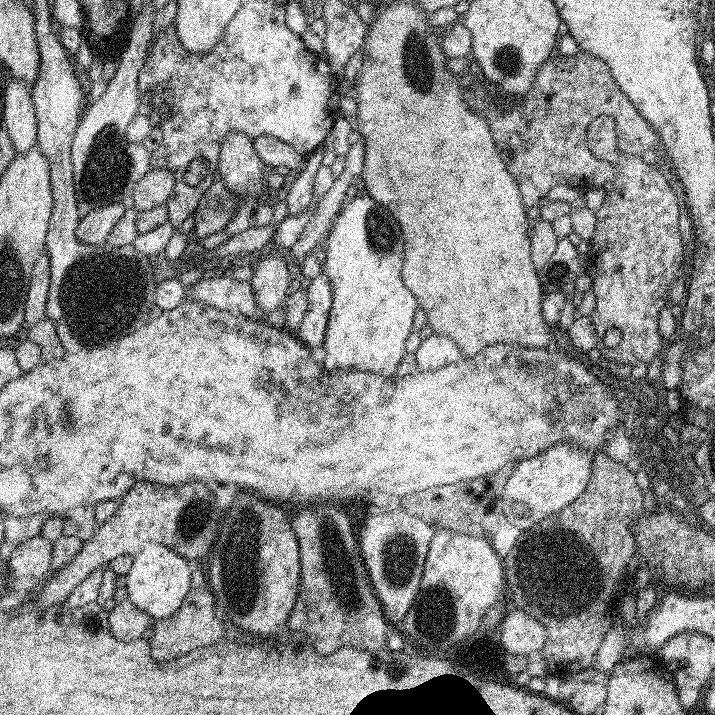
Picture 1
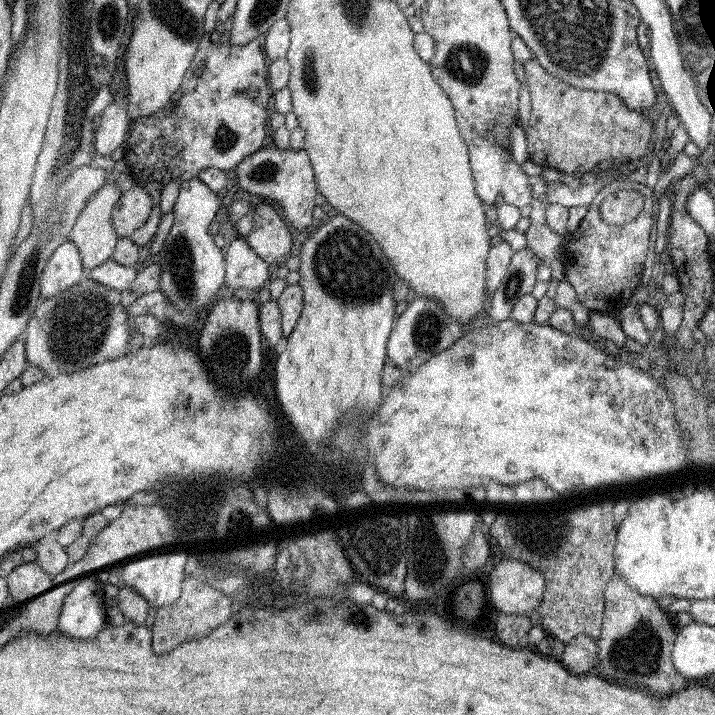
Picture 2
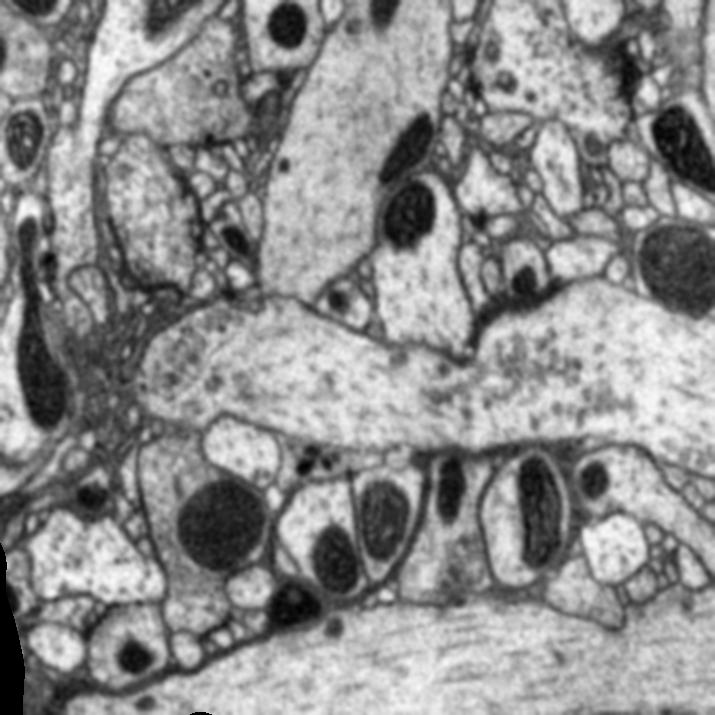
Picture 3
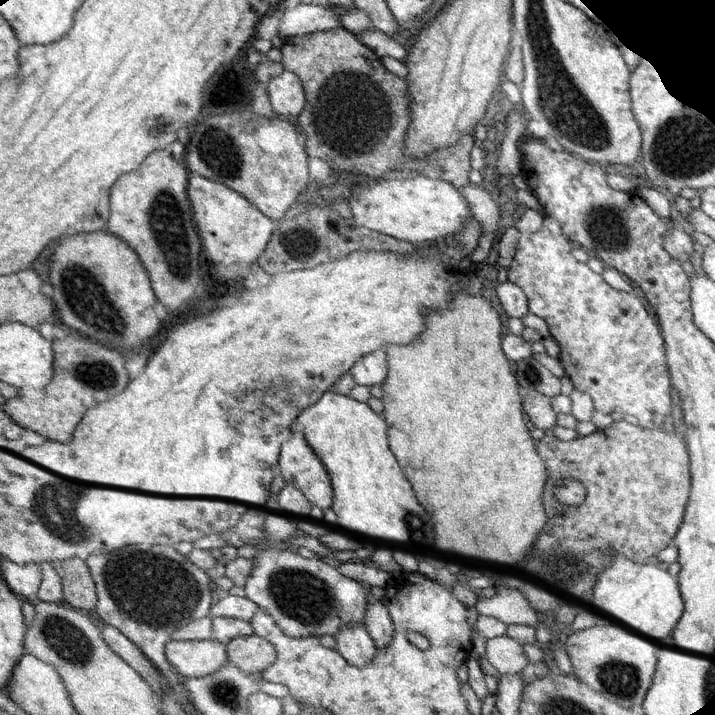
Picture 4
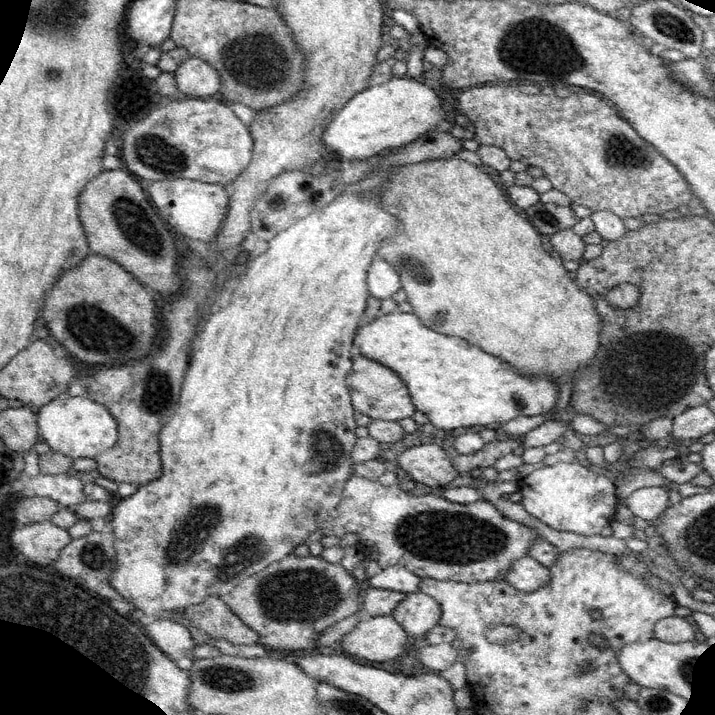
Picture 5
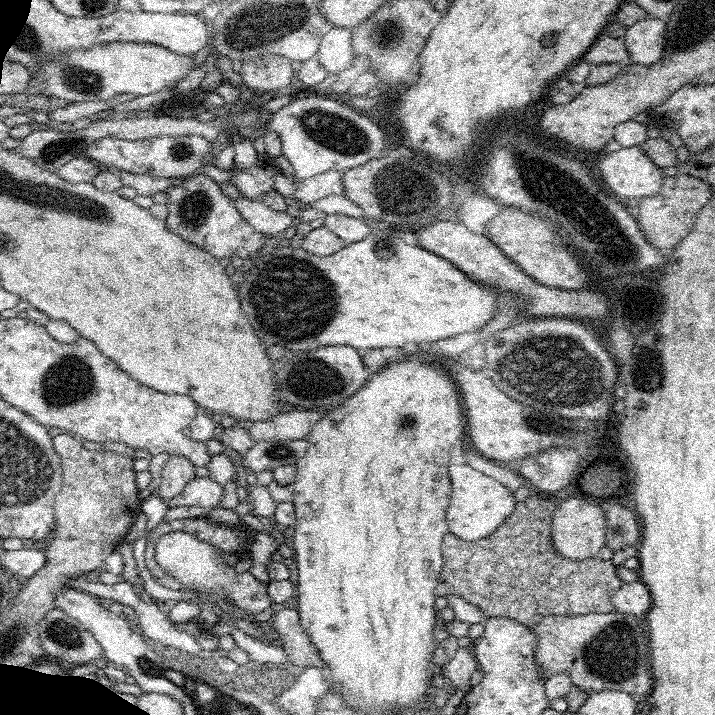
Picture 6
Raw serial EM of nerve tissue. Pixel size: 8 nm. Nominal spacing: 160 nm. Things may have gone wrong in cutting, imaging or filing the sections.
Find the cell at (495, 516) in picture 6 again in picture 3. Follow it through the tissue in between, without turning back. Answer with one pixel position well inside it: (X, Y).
(232, 445)

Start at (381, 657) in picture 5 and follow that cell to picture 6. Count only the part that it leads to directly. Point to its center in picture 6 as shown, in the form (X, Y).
(345, 7)

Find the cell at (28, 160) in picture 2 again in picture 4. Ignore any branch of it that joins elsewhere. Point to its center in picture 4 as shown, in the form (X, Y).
(101, 685)

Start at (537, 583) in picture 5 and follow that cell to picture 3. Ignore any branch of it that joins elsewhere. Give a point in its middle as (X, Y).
(554, 156)

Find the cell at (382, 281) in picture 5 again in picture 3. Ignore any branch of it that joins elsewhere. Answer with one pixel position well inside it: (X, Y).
(343, 301)

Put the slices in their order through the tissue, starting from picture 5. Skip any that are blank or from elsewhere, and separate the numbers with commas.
5, 4, 1, 3, 2, 6

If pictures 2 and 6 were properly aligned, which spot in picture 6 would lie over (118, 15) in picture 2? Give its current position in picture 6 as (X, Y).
(81, 15)

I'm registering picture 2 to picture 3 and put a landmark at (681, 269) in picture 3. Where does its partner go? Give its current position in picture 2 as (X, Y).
(78, 327)

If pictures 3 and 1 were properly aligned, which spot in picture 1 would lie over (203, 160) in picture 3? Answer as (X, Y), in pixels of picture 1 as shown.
(589, 205)

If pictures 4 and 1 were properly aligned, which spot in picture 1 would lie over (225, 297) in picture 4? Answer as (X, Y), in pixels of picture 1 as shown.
(354, 508)

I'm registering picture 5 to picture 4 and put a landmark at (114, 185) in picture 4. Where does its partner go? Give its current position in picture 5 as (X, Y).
(84, 232)

